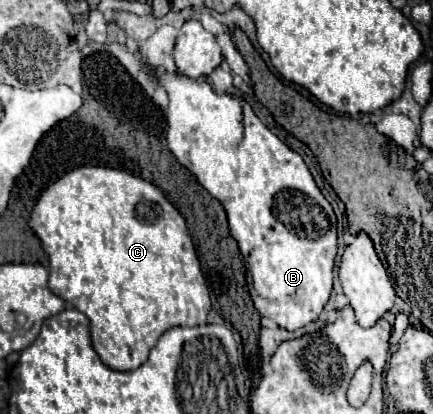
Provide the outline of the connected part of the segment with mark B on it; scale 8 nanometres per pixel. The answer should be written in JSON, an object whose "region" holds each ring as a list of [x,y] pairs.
{"region":[[[163,74],[159,80],[169,94],[169,106],[165,110],[169,150],[179,164],[183,164],[199,184],[223,204],[231,236],[245,256],[249,294],[257,312],[275,320],[289,332],[317,320],[333,290],[337,218],[331,204],[317,188],[307,164],[255,116],[245,100],[231,94],[217,94],[207,82],[197,82],[187,76]]]}

